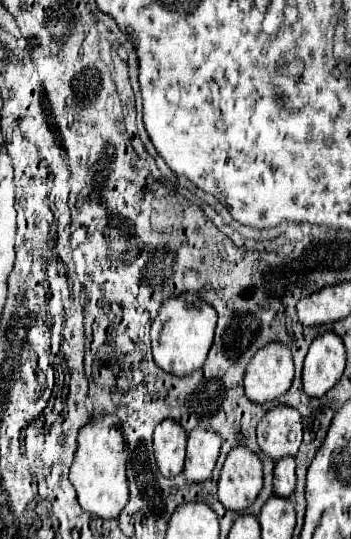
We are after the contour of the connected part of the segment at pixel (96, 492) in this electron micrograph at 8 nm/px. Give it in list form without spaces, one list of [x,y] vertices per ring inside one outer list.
[[[103,415],[103,417],[93,417],[81,429],[77,439],[79,443],[77,455],[69,473],[69,479],[77,491],[77,499],[83,511],[101,519],[117,519],[129,499],[127,475],[125,475],[127,449],[123,435],[115,423],[119,423],[115,415]]]

